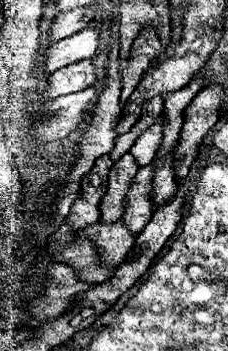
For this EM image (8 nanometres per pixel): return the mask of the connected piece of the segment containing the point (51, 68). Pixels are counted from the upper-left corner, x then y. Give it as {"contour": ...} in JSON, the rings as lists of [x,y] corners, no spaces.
{"contour":[[[84,29],[50,45],[44,55],[44,73],[54,73],[56,69],[62,69],[66,65],[90,59],[96,53],[98,39],[100,35],[96,29]]]}

